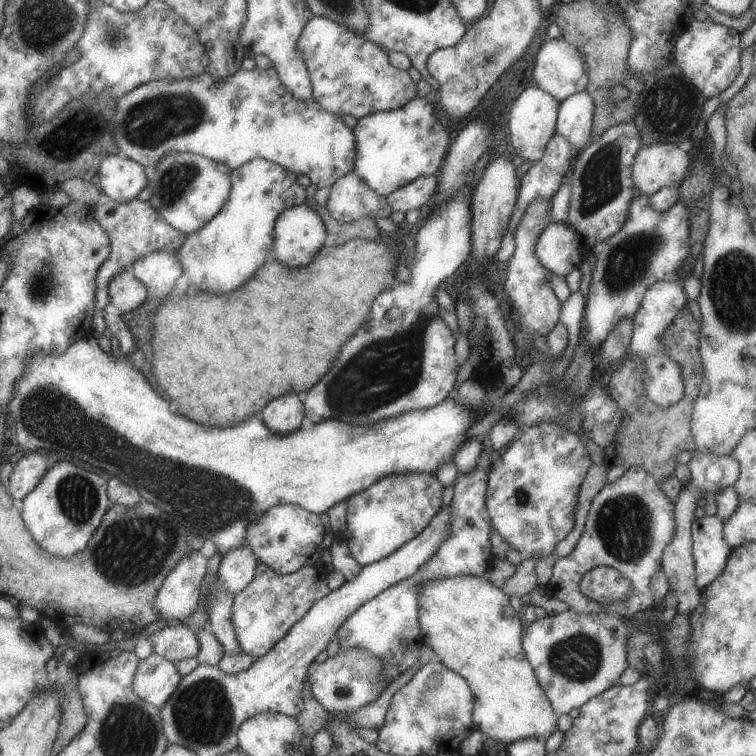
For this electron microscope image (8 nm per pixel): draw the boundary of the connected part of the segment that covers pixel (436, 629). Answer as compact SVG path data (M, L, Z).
M452 575L443 579L428 581L420 588L420 624L424 643L435 653L447 669L458 673L474 696L473 722L485 738L490 738L505 746L525 740L543 738L546 740L557 730L557 716L553 713L543 690L535 679L529 662L525 659L521 638L525 622L514 612L508 597L500 588L472 575Z

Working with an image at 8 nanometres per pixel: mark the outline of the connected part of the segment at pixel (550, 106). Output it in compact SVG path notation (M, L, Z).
M537 86L525 87L512 100L507 112L507 132L513 150L524 160L525 166L541 159L547 142L555 135L558 107L558 101Z

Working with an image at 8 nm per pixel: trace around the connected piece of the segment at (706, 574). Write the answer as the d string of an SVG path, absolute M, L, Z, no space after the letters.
M716 515L692 520L692 556L699 591L719 576L731 552L723 541L722 531Z

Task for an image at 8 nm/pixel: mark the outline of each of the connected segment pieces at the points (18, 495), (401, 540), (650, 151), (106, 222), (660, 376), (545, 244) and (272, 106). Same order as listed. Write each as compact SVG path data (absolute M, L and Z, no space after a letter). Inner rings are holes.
M33 451L27 453L22 459L16 462L14 472L7 483L11 497L19 503L31 495L31 492L38 488L41 480L49 472L45 452Z
M434 474L386 476L349 500L348 528L342 535L362 567L380 562L398 552L431 525L441 506L441 484Z
M649 144L642 146L635 154L635 162L631 166L631 180L637 193L645 194L647 197L653 195L661 188L678 188L681 180L691 174L692 157L683 152L675 144Z
M110 199L106 204L95 208L95 219L110 233L112 252L110 259L99 270L98 292L96 293L97 310L104 312L112 310L110 283L115 276L132 268L139 260L151 255L157 250L169 250L176 253L186 244L188 236L177 228L173 228L150 201L131 200L131 202L119 203Z
M657 280L653 282L645 293L637 312L633 317L633 332L628 347L629 357L643 360L645 372L643 372L643 388L645 396L656 406L667 408L671 404L677 404L683 396L683 382L681 382L681 373L675 360L671 360L663 350L661 334L675 318L676 314L686 306L688 298L683 291L680 282L664 282Z
M550 222L537 238L535 257L545 270L565 277L581 263L580 237L564 222Z
M256 67L219 79L210 73L203 73L185 79L152 81L125 94L118 104L114 122L120 153L143 167L156 168L170 153L204 155L228 165L232 170L256 159L266 159L298 175L306 175L318 188L329 189L355 170L358 141L354 128L349 128L341 116L323 110L314 97L311 100L297 100L282 84L275 69Z

